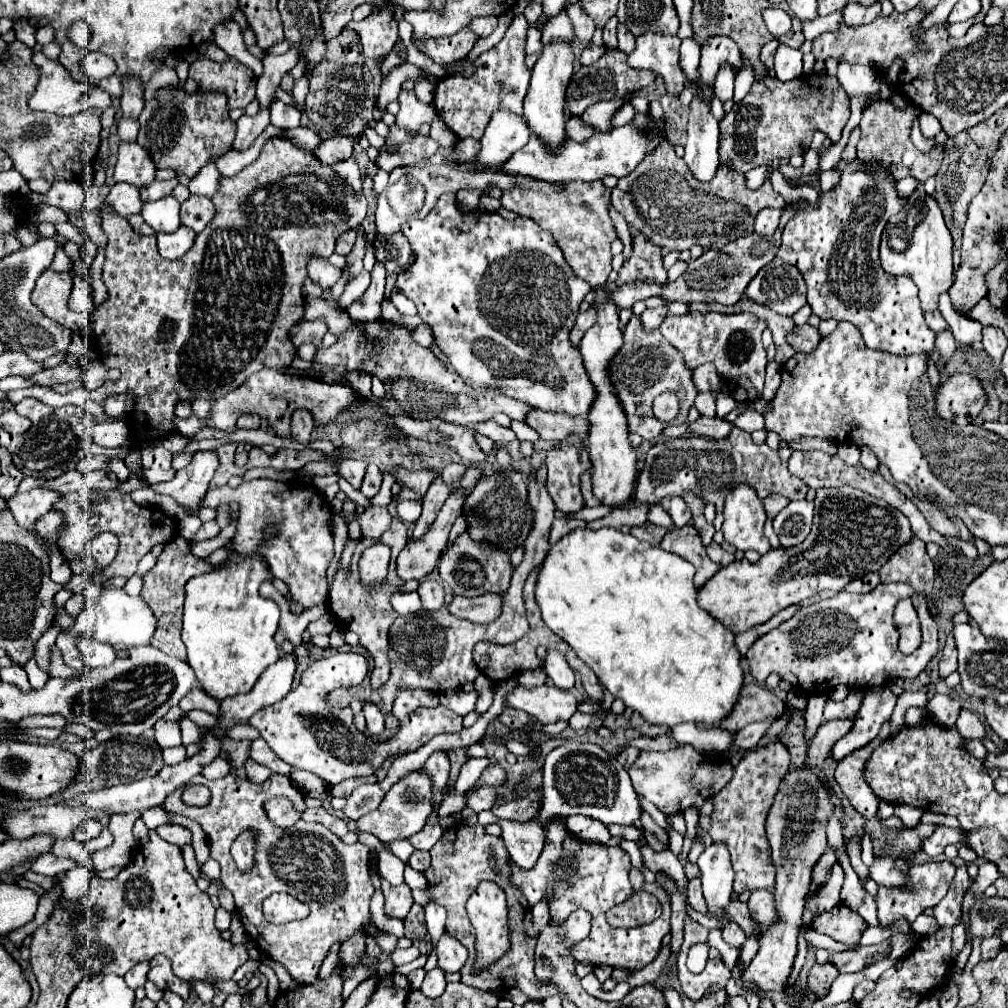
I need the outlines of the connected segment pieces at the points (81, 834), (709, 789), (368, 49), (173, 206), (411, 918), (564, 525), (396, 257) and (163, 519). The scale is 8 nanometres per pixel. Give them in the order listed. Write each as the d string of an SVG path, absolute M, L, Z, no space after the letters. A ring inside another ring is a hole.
M91 818L82 822L74 831L74 839L85 843L90 839L97 837L102 831L101 824Z
M681 745L675 751L641 753L629 769L629 775L637 795L655 803L665 815L671 815L685 811L691 805L701 807L707 797L717 795L717 791L721 791L733 777L733 767L731 763L719 763L711 757L703 757L691 745Z
M389 9L385 11L373 11L367 19L355 22L350 21L345 29L355 29L361 37L363 55L375 61L381 61L387 57L399 39L397 35L397 21L393 21L393 15L389 15Z
M171 195L153 203L145 203L141 209L141 215L157 233L173 233L181 227L179 203Z
M415 903L409 911L409 915L405 917L405 937L411 941L419 941L425 935L427 935L427 927L425 927L423 907L419 903Z
M557 519L553 521L553 527L551 527L551 535L549 535L549 547L553 547L557 543L557 539L569 535L571 531L579 529L579 527L585 527L585 521L577 521L577 519Z
M391 235L389 239L385 239L385 243L381 243L381 247L377 249L377 257L379 261L385 263L387 273L401 273L407 267L413 265L415 261L415 253L409 247L409 241L405 239L405 235Z
M107 491L107 499L99 503L89 503L89 493L77 495L69 493L65 495L55 509L61 509L65 515L65 525L61 527L61 537L59 537L59 549L61 555L67 559L69 567L73 573L89 573L91 581L101 585L105 579L111 577L131 577L135 575L139 559L143 559L155 545L167 545L177 537L177 521L169 517L159 505L137 505L131 501L127 493L117 493L117 491ZM113 505L113 511L111 511ZM109 531L119 537L119 553L115 561L105 567L105 569L95 569L95 561L89 559L85 543L91 541L95 535Z

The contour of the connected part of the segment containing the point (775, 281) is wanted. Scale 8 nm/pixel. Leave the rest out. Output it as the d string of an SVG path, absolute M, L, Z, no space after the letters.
M775 257L769 267L757 273L757 279L749 283L745 295L755 303L769 307L779 315L793 317L807 303L807 289L803 275L791 263Z

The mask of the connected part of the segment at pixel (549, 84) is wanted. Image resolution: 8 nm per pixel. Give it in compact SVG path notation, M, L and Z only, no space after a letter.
M557 43L557 45L547 45L539 57L539 61L533 67L529 91L525 95L525 109L523 115L527 119L529 131L539 137L539 141L551 151L557 153L565 141L569 139L565 131L567 123L567 113L565 113L565 93L569 87L573 75L573 51L569 43Z

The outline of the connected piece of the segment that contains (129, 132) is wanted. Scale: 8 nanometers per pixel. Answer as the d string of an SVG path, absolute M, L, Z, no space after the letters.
M125 117L119 119L119 137L121 137L121 141L135 141L137 131L139 131L139 121L125 119Z

